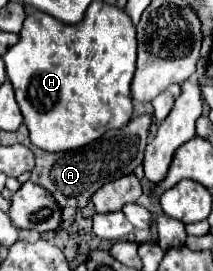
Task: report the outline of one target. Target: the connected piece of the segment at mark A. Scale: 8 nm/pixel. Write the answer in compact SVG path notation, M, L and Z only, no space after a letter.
M142 114L138 118L132 118L124 128L120 130L110 130L102 138L90 142L88 146L82 146L78 150L68 150L68 152L44 152L38 148L38 160L32 170L30 180L34 184L40 184L46 188L50 194L54 194L56 202L72 208L82 208L88 204L92 194L108 184L110 180L122 178L130 174L138 164L142 164L144 158L144 148L148 144L148 130L152 126L154 116Z

